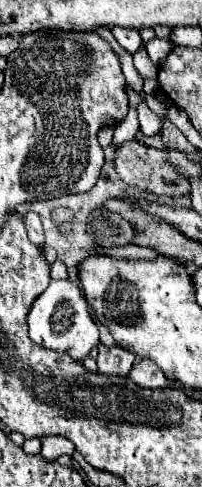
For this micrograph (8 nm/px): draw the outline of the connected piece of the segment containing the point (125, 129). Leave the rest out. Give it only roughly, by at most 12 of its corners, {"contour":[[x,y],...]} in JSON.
{"contour":[[136,93],[130,97],[130,111],[114,129],[112,145],[134,141],[140,129],[136,119]]}

